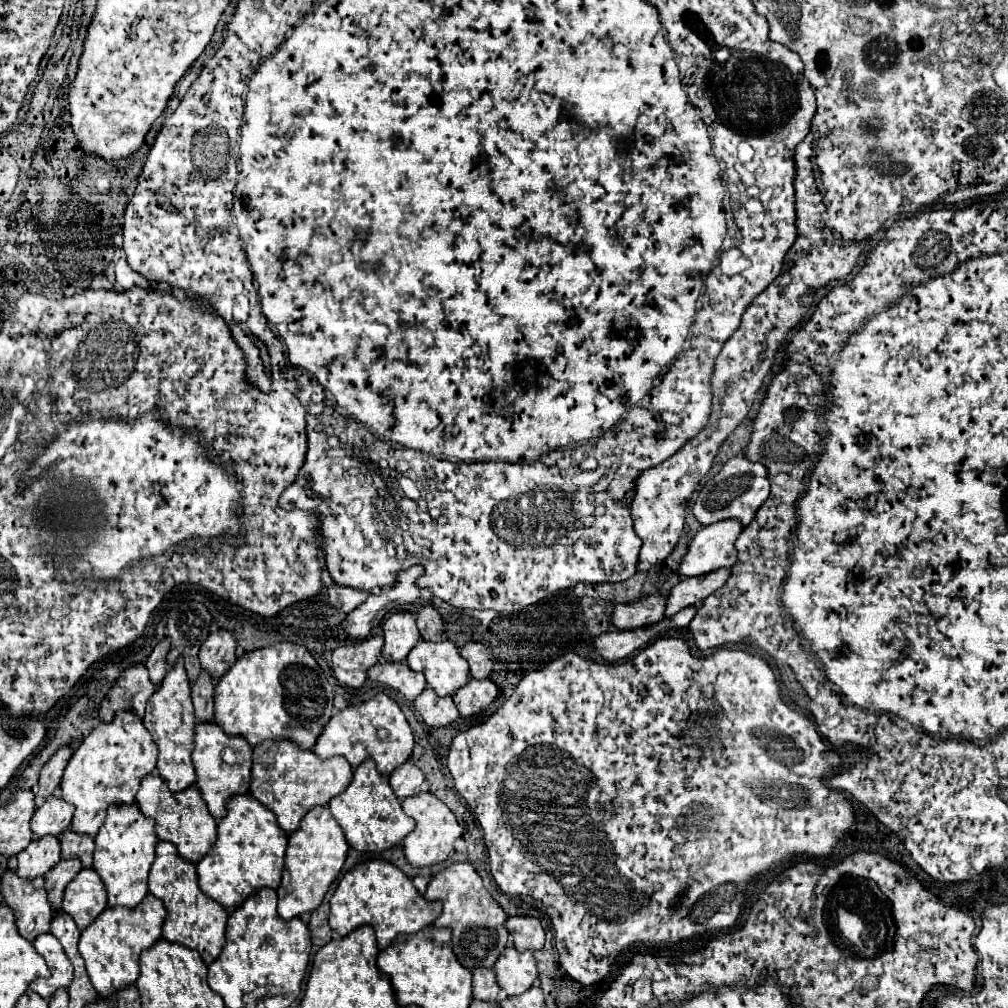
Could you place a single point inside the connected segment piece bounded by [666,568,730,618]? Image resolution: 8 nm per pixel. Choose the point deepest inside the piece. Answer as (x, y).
(691, 591)

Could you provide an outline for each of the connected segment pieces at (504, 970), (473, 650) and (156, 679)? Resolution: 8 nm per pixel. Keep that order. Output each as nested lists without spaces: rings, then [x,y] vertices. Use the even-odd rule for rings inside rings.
[[[516,948],[504,950],[504,954],[494,964],[494,972],[496,972],[498,986],[508,996],[526,992],[538,976],[536,960],[534,960],[532,952],[518,952]]]
[[[468,642],[460,650],[460,656],[468,662],[472,678],[482,680],[482,678],[488,678],[492,674],[492,660],[490,660],[490,654],[488,654],[488,650],[486,650],[484,644],[480,644],[480,642]]]
[[[164,638],[154,650],[152,654],[148,656],[148,662],[146,662],[146,668],[150,672],[150,680],[154,684],[160,684],[168,672],[168,662],[166,662],[166,654],[170,650],[170,640]]]

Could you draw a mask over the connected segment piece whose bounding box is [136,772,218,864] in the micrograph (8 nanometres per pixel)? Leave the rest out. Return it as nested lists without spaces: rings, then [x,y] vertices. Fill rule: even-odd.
[[[154,772],[152,776],[148,776],[146,782],[142,782],[142,786],[136,794],[136,804],[138,804],[140,812],[146,814],[146,818],[152,818],[156,822],[154,830],[156,830],[158,840],[172,842],[184,860],[196,864],[214,846],[218,824],[210,816],[208,808],[204,806],[204,800],[196,786],[190,786],[188,790],[174,794],[168,790],[166,782],[162,782],[162,778]]]

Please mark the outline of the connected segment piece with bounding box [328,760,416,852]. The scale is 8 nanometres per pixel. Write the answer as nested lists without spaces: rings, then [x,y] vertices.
[[[372,760],[362,762],[354,770],[354,778],[352,778],[350,786],[346,788],[346,792],[332,798],[328,808],[334,816],[334,820],[340,824],[342,832],[346,834],[348,844],[358,852],[384,852],[388,848],[394,848],[416,826],[412,822],[412,818],[408,818],[404,814],[400,800],[394,796],[390,784],[388,784],[388,776],[380,774]]]

